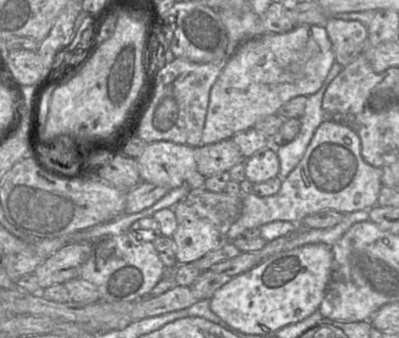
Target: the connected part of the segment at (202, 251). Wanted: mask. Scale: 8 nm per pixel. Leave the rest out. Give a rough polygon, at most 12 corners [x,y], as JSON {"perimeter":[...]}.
{"perimeter":[[184,200],[174,206],[178,265],[195,262],[226,235]]}

